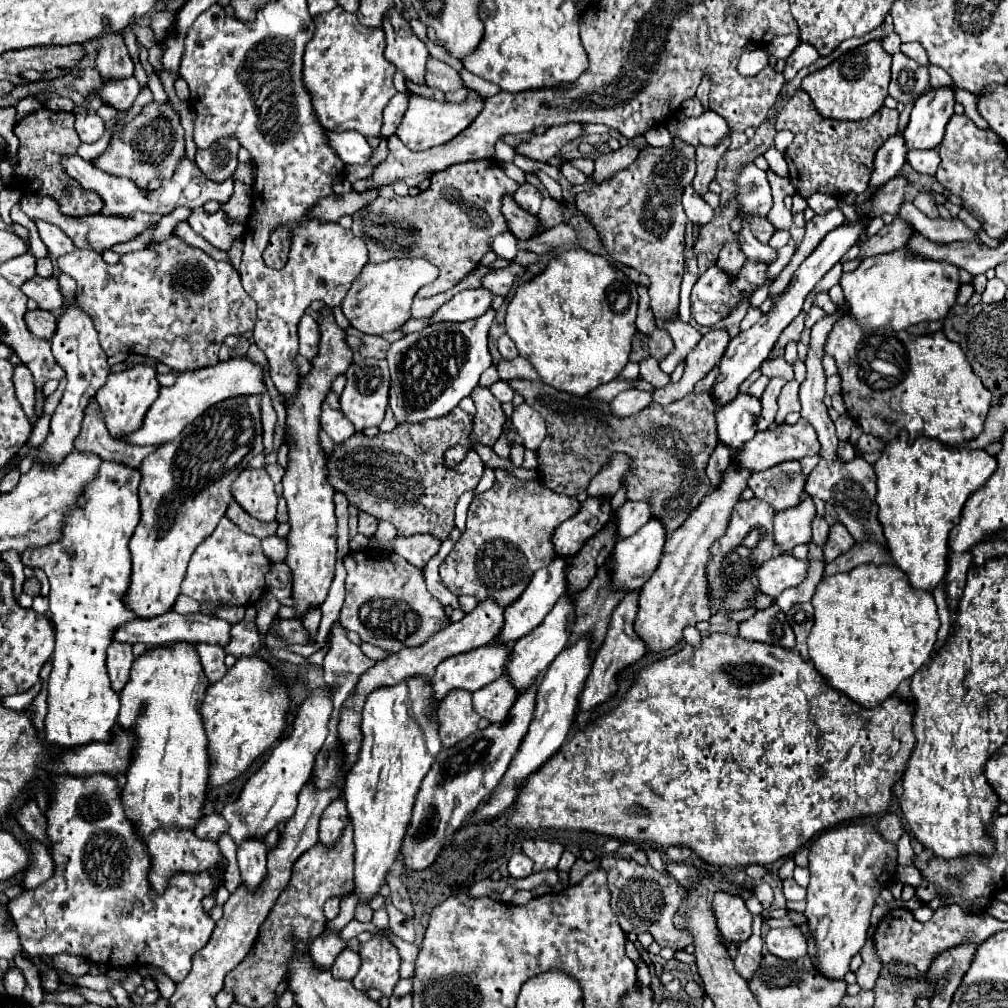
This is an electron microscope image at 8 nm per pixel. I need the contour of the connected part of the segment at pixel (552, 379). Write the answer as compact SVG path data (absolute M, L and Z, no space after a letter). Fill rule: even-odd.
M576 247L558 253L540 275L516 287L516 293L506 309L504 325L506 335L514 341L520 357L526 357L534 365L546 385L566 393L588 395L592 389L612 381L628 363L630 341L636 333L636 311L636 283L602 255Z

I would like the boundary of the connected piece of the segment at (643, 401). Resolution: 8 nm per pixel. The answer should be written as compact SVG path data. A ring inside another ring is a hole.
M628 389L628 391L618 393L610 405L612 405L612 411L616 411L618 417L626 417L626 415L638 413L640 409L648 407L650 403L652 403L652 393L650 391Z

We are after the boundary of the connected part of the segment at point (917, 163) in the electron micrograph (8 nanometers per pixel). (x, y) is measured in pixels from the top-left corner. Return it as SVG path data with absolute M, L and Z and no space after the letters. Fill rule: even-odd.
M930 149L930 151L908 151L906 161L910 163L910 167L914 171L934 175L936 169L938 169L940 157L938 157L938 151L936 149Z

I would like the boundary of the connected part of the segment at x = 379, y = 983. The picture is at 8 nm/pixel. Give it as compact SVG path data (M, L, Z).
M374 935L368 943L360 947L362 965L356 977L352 979L356 989L380 989L386 997L392 995L394 985L398 983L400 955L398 949L380 935Z

